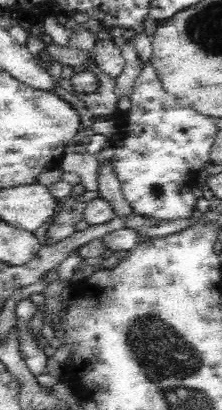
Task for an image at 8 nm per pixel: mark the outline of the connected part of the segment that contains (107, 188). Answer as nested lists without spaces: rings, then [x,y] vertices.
[[[110,160],[99,164],[98,173],[98,196],[101,199],[107,200],[111,205],[116,217],[121,217],[123,221],[127,217],[133,217],[134,209],[129,205],[129,201],[125,199],[121,189],[121,182],[112,170]]]

